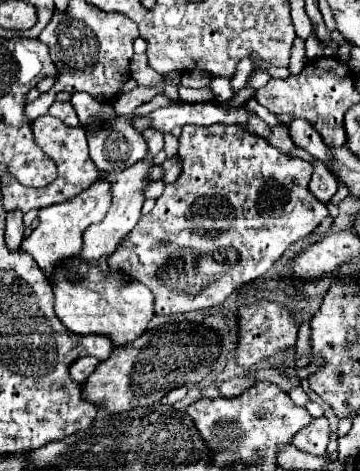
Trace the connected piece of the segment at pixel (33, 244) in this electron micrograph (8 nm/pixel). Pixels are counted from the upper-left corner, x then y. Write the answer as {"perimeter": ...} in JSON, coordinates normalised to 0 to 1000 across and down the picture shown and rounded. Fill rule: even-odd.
{"perimeter":[[[269,382],[247,403],[225,408],[214,420],[197,420],[192,429],[164,429],[153,437],[131,437],[108,446],[108,467],[114,476],[64,510],[58,531],[86,539],[103,565],[125,577],[131,599],[147,599],[147,573],[186,548],[208,548],[225,535],[231,522],[231,493],[242,480],[281,471],[281,463],[297,454],[308,429],[303,412],[303,386],[297,382]]]}

